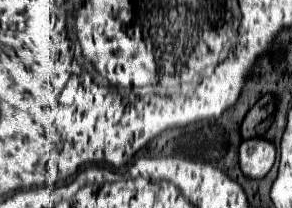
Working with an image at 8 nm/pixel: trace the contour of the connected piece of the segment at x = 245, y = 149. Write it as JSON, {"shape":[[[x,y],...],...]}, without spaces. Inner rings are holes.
{"shape":[[[247,139],[239,145],[239,169],[249,179],[261,179],[275,163],[275,147],[265,139]]]}

